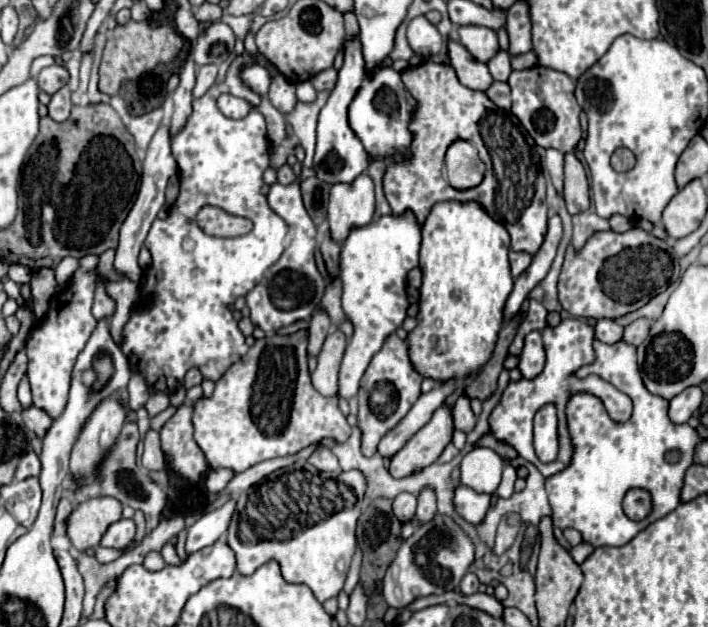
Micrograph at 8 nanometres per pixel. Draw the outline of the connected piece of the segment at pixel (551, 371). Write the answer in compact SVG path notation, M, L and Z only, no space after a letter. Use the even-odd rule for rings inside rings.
M563 319L557 327L545 327L541 331L543 335L543 345L545 345L545 353L547 353L547 363L543 367L543 371L535 377L535 379L525 379L521 377L519 381L509 381L509 385L505 387L497 407L493 409L491 417L489 417L489 427L495 439L511 445L517 453L525 453L525 459L531 461L535 467L539 467L539 471L543 473L543 477L555 475L559 471L563 471L571 457L573 457L573 441L569 435L569 427L567 427L567 415L565 415L565 407L571 401L571 397L575 393L591 393L595 397L599 397L609 413L609 417L615 423L625 423L631 417L633 411L633 403L631 399L617 391L611 383L605 381L579 381L575 377L575 371L583 365L589 365L595 361L595 349L593 349L593 341L595 341L595 333L593 327L579 321L579 319ZM547 403L555 403L557 405L557 415L559 415L559 457L553 463L541 463L533 451L533 417L535 413L547 405Z

